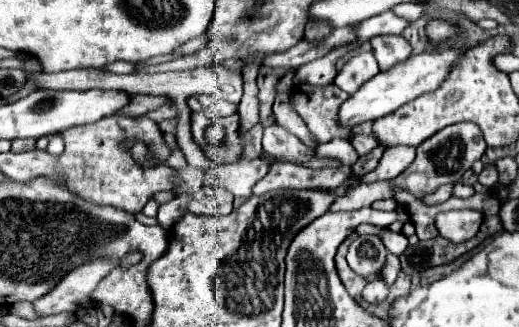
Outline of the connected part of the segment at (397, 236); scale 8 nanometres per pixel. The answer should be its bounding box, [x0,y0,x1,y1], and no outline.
[356,225,408,255]

